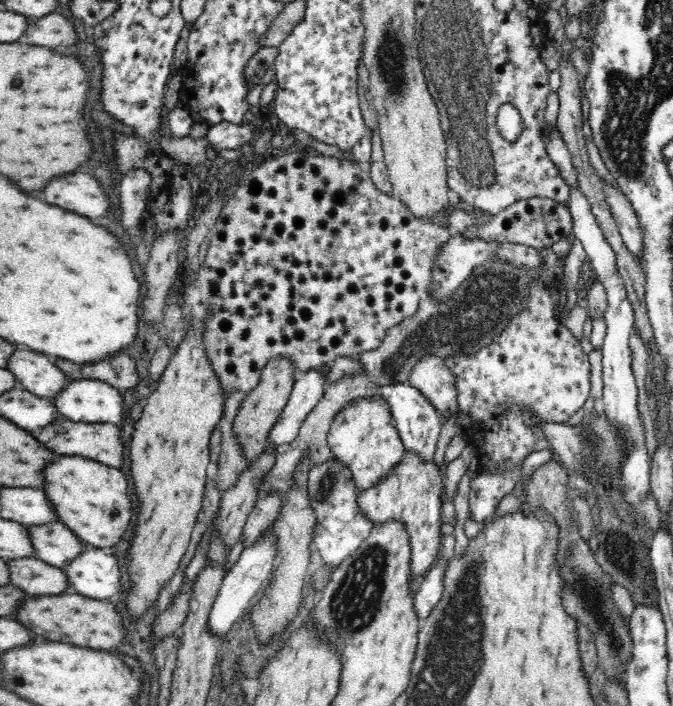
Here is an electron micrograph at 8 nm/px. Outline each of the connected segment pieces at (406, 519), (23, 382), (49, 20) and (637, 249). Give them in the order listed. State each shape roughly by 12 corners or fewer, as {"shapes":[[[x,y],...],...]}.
{"shapes":[[[407,454],[359,491],[374,526],[400,521],[411,579],[442,544],[442,473]],[[17,347],[6,370],[49,400],[69,380],[43,354]],[[62,14],[30,17],[26,44],[71,47],[76,28]],[[603,181],[624,244],[643,268],[643,234],[631,202]]]}

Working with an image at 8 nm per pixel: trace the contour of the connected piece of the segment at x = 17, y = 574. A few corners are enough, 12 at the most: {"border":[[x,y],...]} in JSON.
{"border":[[38,557],[6,563],[11,584],[28,595],[72,591],[63,570]]}

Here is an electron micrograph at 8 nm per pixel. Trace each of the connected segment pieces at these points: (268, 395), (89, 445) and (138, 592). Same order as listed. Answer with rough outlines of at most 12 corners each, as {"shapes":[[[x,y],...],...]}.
{"shapes":[[[278,356],[242,400],[233,432],[248,466],[267,447],[297,374]],[[61,416],[31,434],[57,455],[124,464],[121,428]],[[194,322],[130,441],[132,618],[176,574],[226,396]]]}

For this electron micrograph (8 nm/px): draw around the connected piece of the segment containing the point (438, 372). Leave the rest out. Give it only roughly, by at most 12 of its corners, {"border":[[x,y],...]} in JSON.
{"border":[[438,356],[422,358],[404,382],[440,416],[457,412],[455,376]]}

